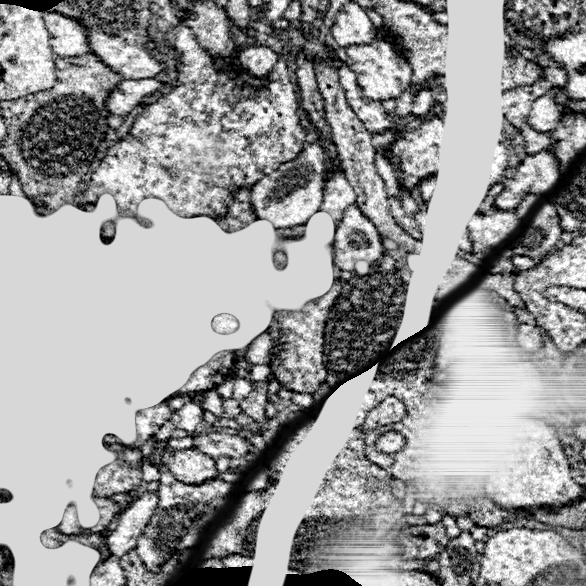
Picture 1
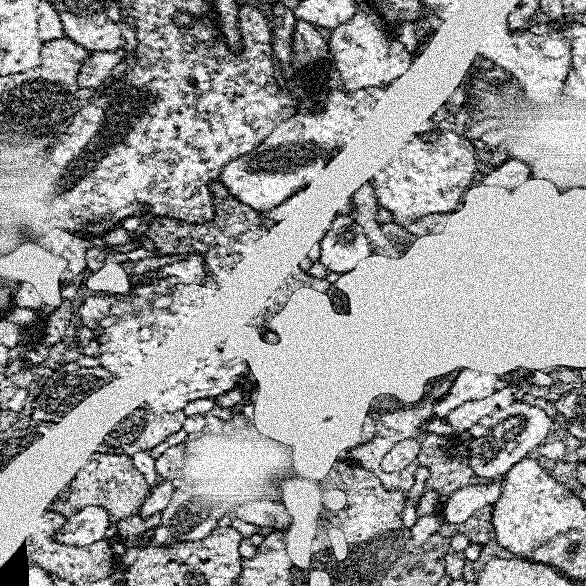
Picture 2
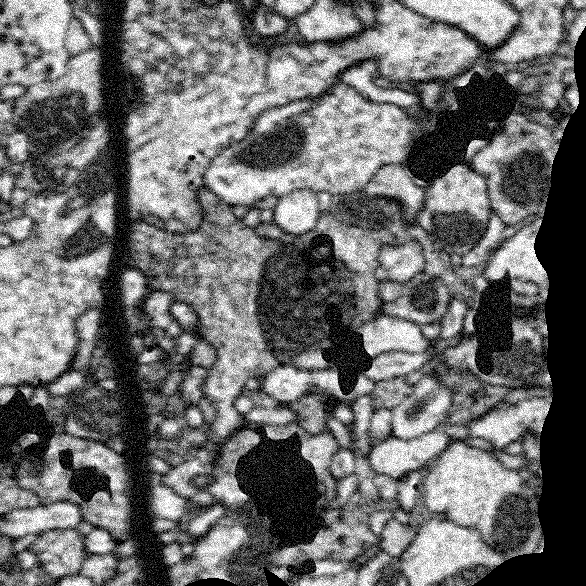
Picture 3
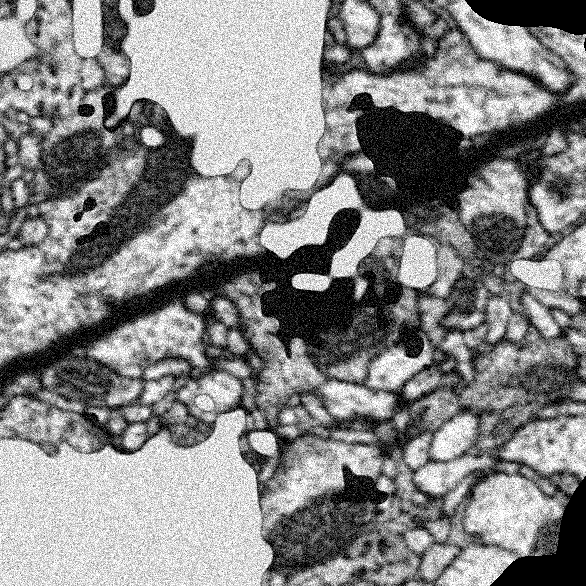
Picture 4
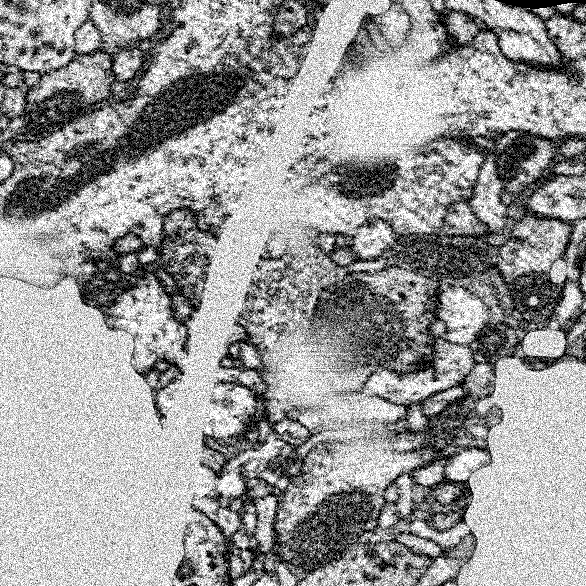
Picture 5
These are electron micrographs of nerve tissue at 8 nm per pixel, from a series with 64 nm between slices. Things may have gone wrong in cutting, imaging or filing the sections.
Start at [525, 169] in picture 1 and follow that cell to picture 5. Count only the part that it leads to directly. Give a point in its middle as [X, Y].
[568, 199]

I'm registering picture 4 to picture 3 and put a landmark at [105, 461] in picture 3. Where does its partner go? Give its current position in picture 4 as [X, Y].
[73, 427]

